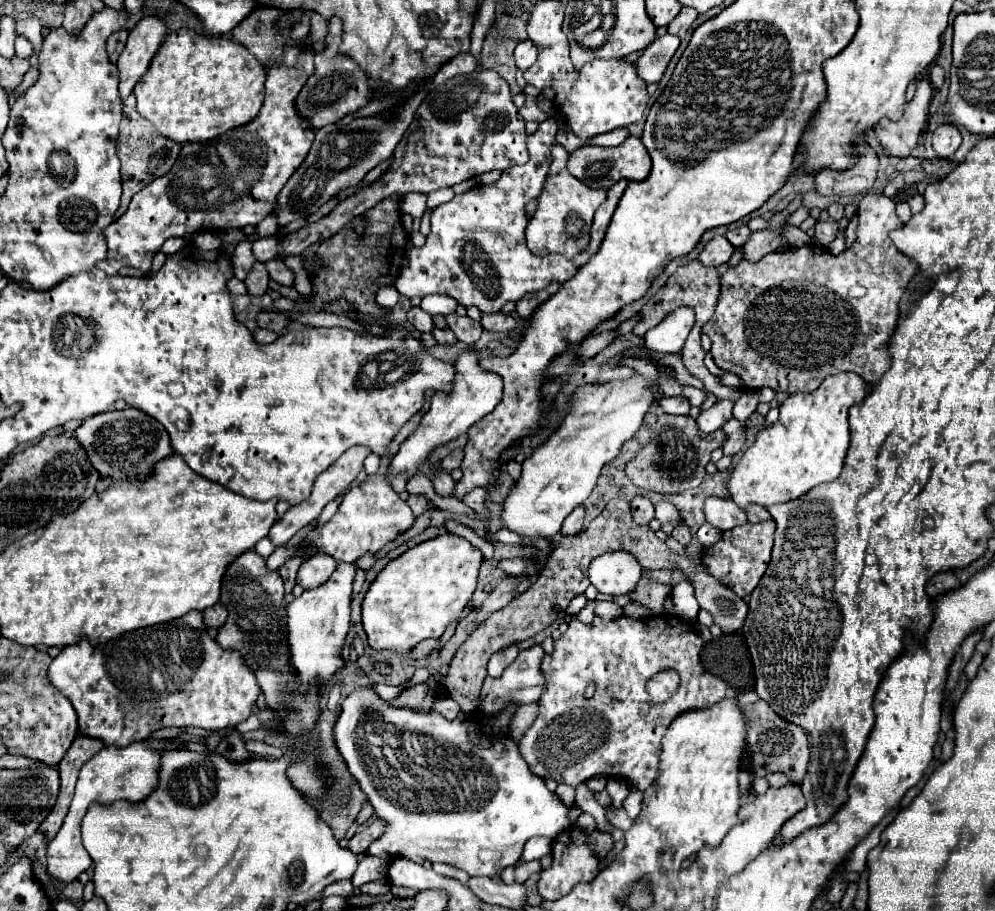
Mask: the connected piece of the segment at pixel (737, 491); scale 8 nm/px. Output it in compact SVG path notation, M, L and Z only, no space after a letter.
M842 372L824 378L820 388L810 394L796 392L780 406L780 418L762 430L726 480L726 490L736 506L748 504L772 506L796 500L822 482L840 476L844 456L850 444L848 408L866 398L866 386L854 372Z

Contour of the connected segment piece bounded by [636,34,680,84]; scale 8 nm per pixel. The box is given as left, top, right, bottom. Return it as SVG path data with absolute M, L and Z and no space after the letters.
M664 34L660 38L656 38L644 52L642 56L636 60L636 72L640 74L640 78L650 84L650 82L660 82L670 58L674 56L674 52L680 46L680 38L672 36L672 34Z

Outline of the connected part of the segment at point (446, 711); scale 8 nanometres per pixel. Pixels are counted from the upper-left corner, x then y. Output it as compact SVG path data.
M438 698L438 700L434 702L432 710L440 712L440 714L442 714L444 718L448 718L448 720L454 720L454 718L458 716L458 712L460 712L460 706L458 706L452 698Z

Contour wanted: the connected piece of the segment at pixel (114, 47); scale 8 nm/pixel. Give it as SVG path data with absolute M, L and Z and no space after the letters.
M118 30L118 32L112 32L108 36L108 58L110 58L110 62L116 62L118 60L120 52L124 50L126 38L128 38L128 32L126 30Z

